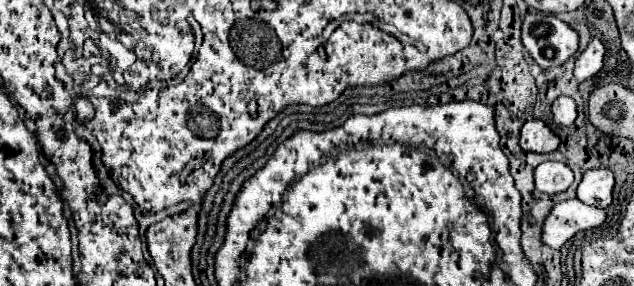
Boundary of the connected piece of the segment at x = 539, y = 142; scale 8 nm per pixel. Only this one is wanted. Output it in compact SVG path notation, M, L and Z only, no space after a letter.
M528 120L520 130L520 146L528 152L548 154L558 150L560 138L542 122L542 120Z

